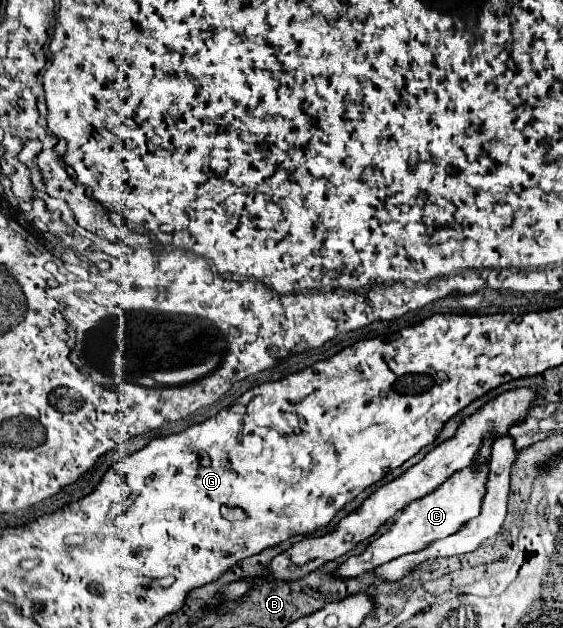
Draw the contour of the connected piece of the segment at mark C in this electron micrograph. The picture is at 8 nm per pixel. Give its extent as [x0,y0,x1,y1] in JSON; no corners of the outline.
[337,460,489,578]

